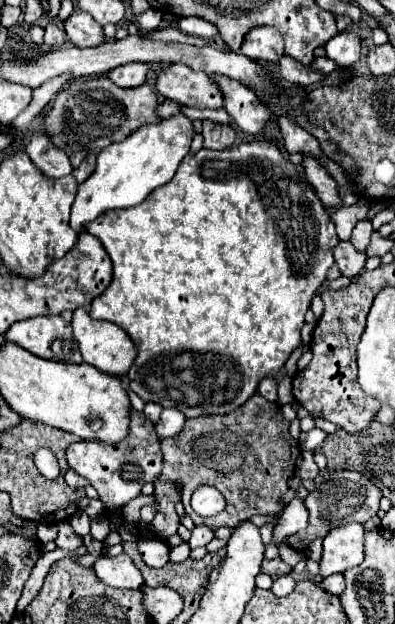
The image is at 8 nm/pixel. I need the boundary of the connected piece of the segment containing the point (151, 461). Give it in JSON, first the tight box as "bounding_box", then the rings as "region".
{"bounding_box":[67,409,163,517],"region":[[[131,409],[131,415],[137,415],[137,419],[131,421],[129,437],[119,445],[105,445],[99,441],[79,441],[69,445],[67,449],[67,463],[97,489],[99,501],[105,505],[107,513],[113,513],[113,517],[117,517],[117,511],[123,509],[131,499],[141,495],[143,483],[157,481],[163,463],[159,437],[153,429],[153,423],[135,409]]]}

